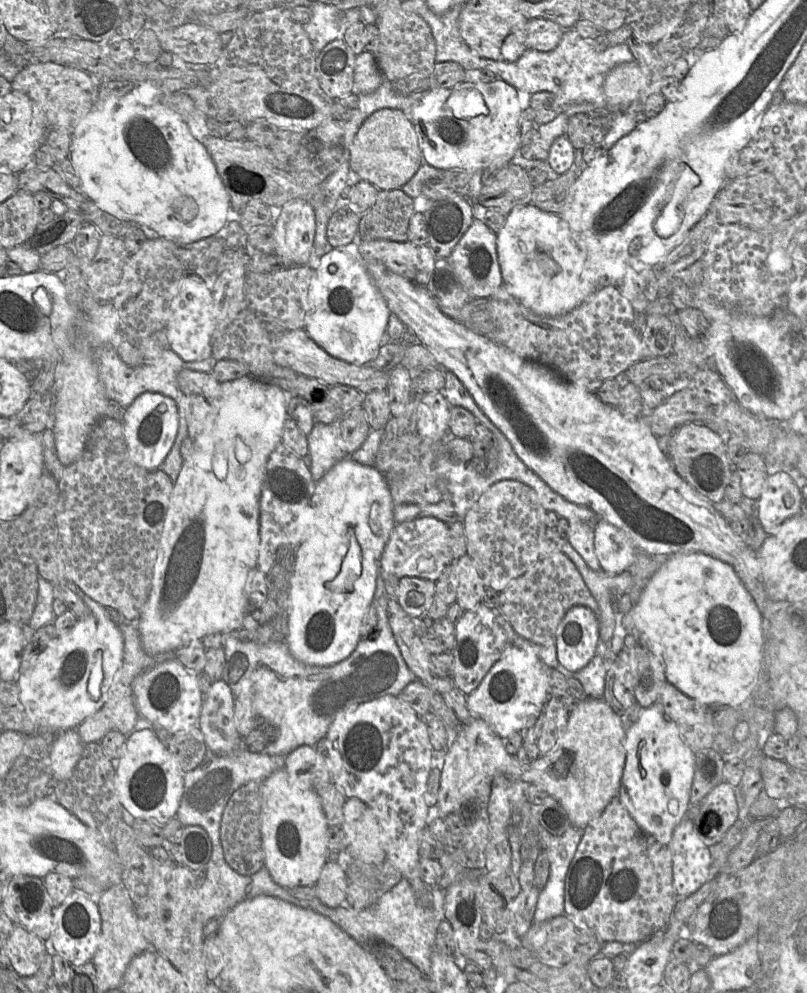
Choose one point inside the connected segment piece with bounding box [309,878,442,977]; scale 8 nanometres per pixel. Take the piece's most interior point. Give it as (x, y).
(395, 917)

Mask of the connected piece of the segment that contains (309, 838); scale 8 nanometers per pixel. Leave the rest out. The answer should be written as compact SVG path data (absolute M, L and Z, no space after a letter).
M279 769L261 782L261 836L264 866L279 886L314 886L327 862L327 829L320 799L314 788Z

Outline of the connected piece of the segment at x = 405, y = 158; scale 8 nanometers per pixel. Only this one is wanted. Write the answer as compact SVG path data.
M384 108L371 114L360 126L349 151L349 166L360 180L367 181L379 190L400 189L423 163L417 133L410 118L397 109Z

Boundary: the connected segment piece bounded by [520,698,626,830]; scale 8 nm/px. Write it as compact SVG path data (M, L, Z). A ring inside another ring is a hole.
M603 698L580 700L570 712L568 724L553 749L529 764L520 779L527 784L536 784L556 798L567 813L571 825L584 830L618 796L626 760L625 733L621 717Z

